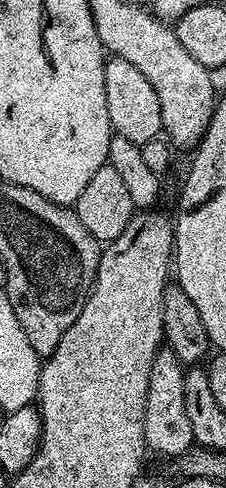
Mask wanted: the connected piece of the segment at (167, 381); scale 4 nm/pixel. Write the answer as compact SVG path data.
M167 348L157 351L153 367L151 368L151 380L147 384L147 396L145 397L145 444L150 451L162 454L165 458L176 460L182 454L194 449L190 418L186 413L186 397L184 395L184 380L186 367L177 359L175 352Z

